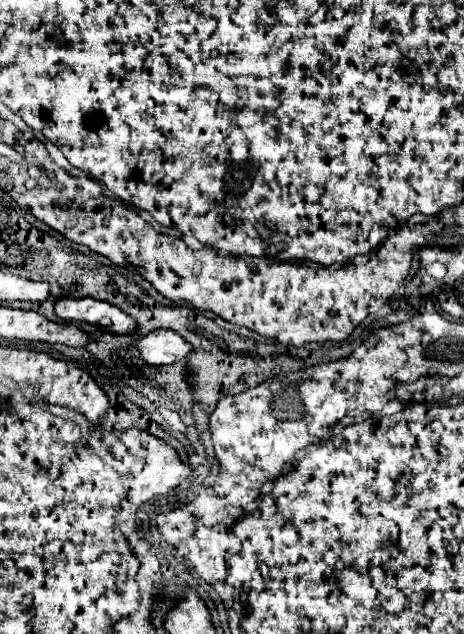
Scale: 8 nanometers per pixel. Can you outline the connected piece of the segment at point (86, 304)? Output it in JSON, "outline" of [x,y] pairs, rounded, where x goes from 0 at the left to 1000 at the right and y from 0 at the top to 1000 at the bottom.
{"outline":[[[147,467],[121,470],[116,492],[138,508],[181,505],[216,521],[246,527],[272,527],[293,517],[293,508],[259,486],[203,470],[147,470]]]}

